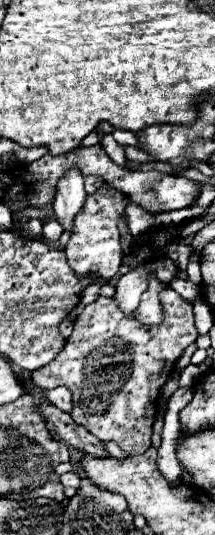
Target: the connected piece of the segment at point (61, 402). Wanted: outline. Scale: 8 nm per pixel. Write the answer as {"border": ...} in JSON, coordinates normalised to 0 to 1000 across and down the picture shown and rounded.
{"border":[[[247,725],[247,729],[219,729],[209,740],[219,740],[228,751],[256,755],[274,766],[293,766],[293,770],[330,770],[330,766],[340,766],[330,733],[321,733],[312,725]]]}

